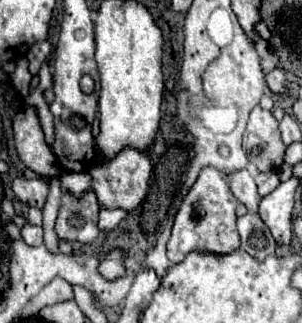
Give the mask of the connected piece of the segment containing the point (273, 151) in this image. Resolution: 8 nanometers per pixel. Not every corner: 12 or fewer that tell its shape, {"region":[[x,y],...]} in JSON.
{"region":[[254,107],[244,151],[260,171],[282,165],[286,145],[270,111]]}

